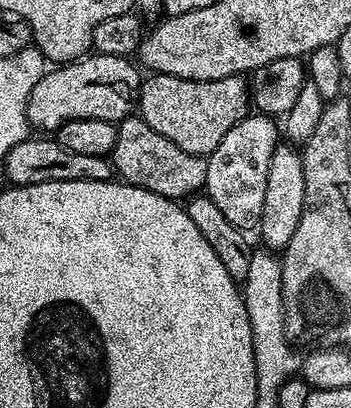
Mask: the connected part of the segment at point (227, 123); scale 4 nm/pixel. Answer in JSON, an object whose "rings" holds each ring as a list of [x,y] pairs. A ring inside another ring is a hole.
{"rings":[[[152,73],[140,83],[138,115],[158,135],[166,135],[170,143],[178,143],[182,151],[207,158],[222,143],[222,135],[230,131],[250,113],[250,81],[247,76],[227,77],[213,81],[178,79],[174,75]]]}

